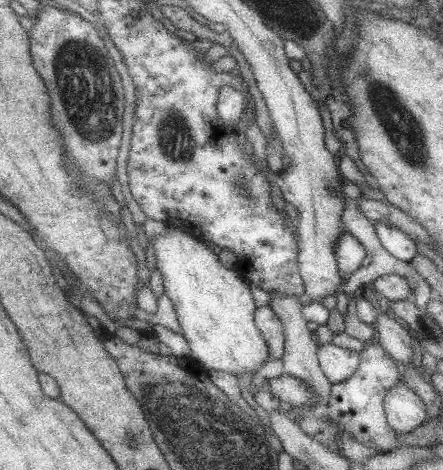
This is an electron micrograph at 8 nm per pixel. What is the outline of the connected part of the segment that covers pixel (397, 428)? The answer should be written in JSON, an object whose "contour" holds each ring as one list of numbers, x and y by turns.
{"contour":[[401,381,386,391,383,396,383,409,388,426,396,434,414,430,427,418,421,398]]}

